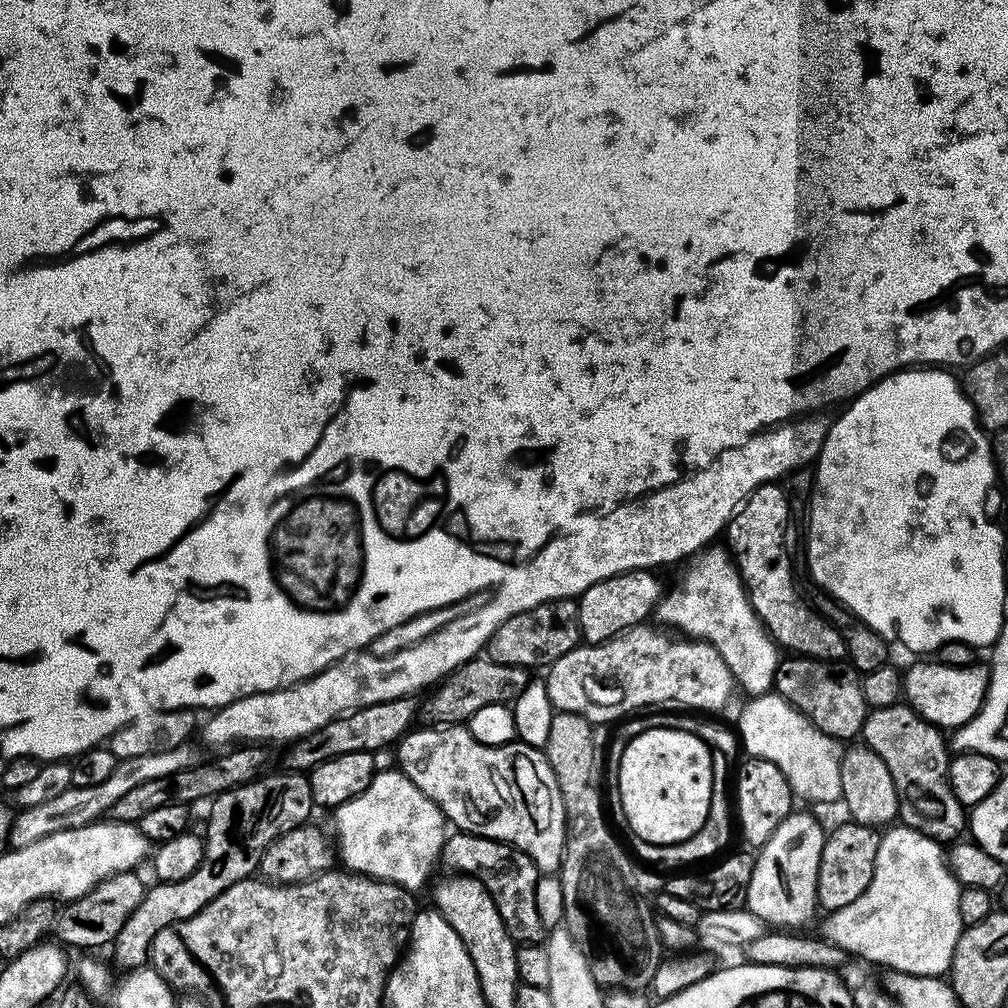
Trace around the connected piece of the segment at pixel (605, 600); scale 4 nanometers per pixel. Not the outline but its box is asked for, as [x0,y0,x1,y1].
[574,570,666,644]

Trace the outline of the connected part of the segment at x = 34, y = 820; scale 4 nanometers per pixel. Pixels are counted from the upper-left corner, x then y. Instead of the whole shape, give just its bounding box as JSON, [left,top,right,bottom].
[11,742,198,847]

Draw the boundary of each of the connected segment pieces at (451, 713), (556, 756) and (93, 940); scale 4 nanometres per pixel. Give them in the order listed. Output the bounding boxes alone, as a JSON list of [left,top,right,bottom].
[[420,658,529,726],[546,712,606,817],[54,870,147,948]]

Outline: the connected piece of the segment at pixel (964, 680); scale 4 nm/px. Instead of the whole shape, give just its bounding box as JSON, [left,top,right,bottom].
[902,662,990,730]

